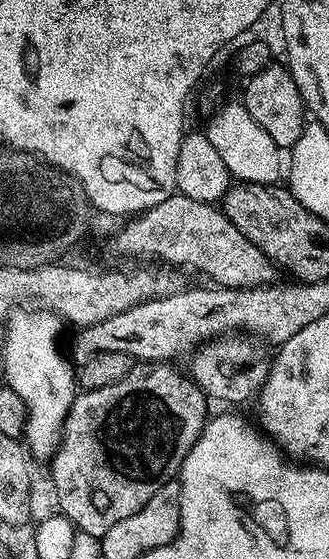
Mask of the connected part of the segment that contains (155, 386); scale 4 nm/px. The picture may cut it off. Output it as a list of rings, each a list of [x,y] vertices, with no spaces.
[[[140,361],[109,387],[76,392],[65,419],[63,438],[49,468],[59,509],[78,532],[103,537],[109,527],[121,523],[121,519],[129,519],[129,515],[137,515],[157,491],[178,478],[179,468],[209,420],[209,398],[186,372],[178,373],[175,367],[171,363]]]

